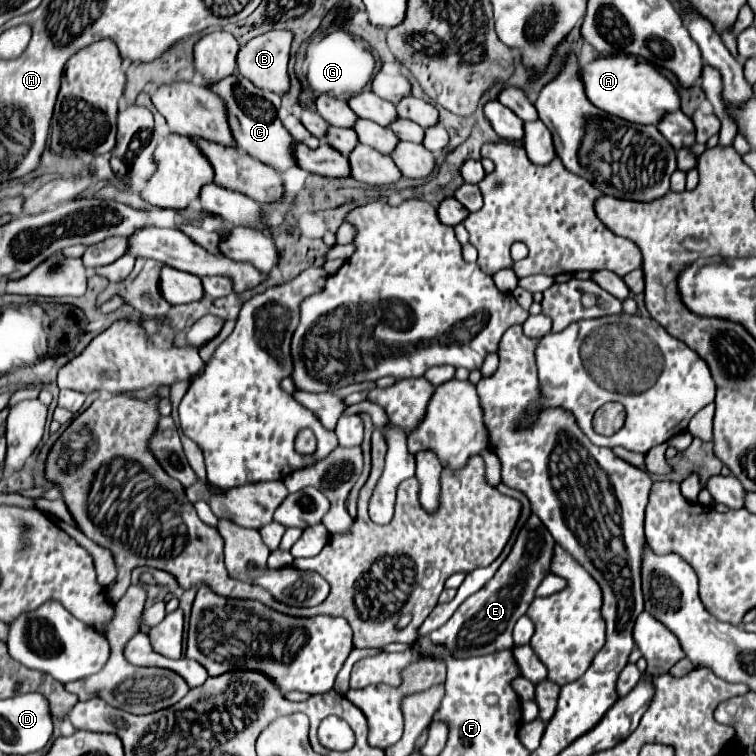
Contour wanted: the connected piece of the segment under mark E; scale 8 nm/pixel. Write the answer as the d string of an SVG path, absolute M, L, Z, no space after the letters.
M531 513L521 531L517 533L511 553L501 563L497 573L489 579L485 587L467 597L449 621L429 635L429 641L443 645L451 655L457 655L457 659L479 657L511 649L515 645L511 635L513 625L521 615L527 613L531 601L535 599L535 589L541 583L541 579L545 579L551 573L549 565L553 557L553 547L555 539L549 535L541 519Z

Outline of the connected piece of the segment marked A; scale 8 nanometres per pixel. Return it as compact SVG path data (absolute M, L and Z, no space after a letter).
M633 55L597 57L579 69L587 99L601 111L617 115L631 123L657 125L665 113L679 109L679 95L675 87L653 65Z

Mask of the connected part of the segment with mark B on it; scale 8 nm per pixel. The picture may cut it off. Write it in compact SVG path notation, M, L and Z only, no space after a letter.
M269 31L257 35L237 53L237 69L259 89L285 93L289 89L287 61L293 35L289 31Z

